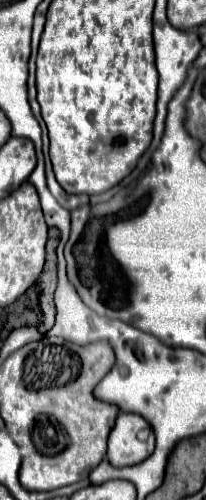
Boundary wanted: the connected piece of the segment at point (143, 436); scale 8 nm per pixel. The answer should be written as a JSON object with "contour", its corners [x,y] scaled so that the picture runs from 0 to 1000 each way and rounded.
{"contour":[[[578,828],[529,868],[519,924],[539,932],[655,932],[694,924],[752,896],[733,852],[665,828]]]}

